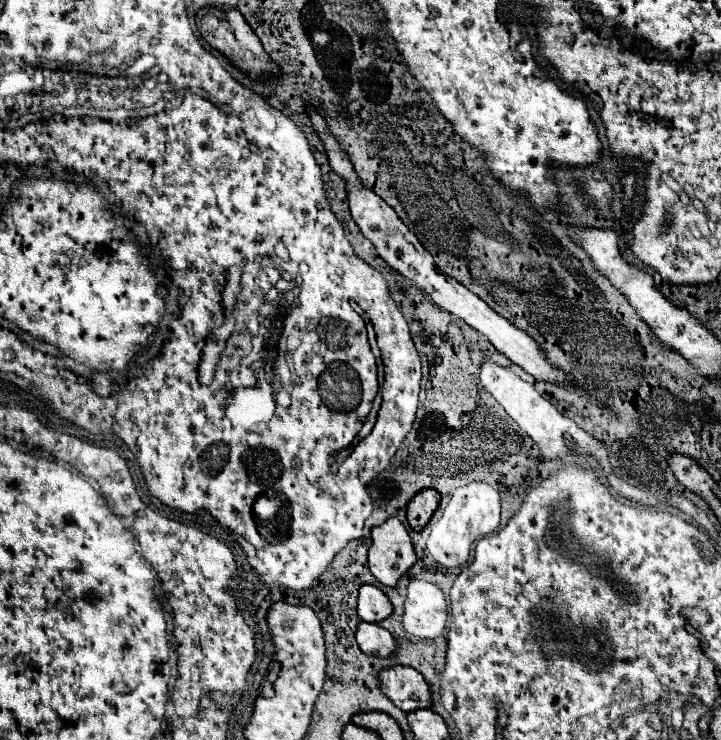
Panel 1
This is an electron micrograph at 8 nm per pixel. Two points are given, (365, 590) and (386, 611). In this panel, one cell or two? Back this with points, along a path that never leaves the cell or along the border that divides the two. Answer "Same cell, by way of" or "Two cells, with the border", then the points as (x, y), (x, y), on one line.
Same cell, by way of (380, 600)

